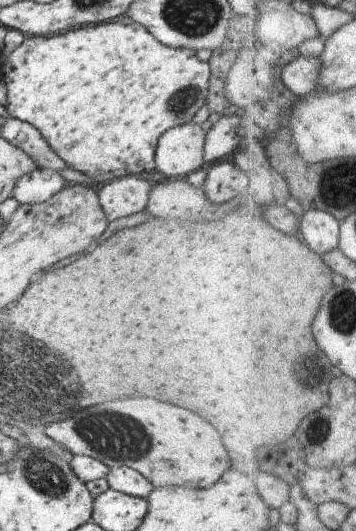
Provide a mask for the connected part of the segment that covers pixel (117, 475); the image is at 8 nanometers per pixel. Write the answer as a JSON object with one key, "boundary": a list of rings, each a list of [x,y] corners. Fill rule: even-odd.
{"boundary":[[[127,466],[111,469],[106,480],[111,489],[140,498],[147,498],[154,488],[143,474]]]}

